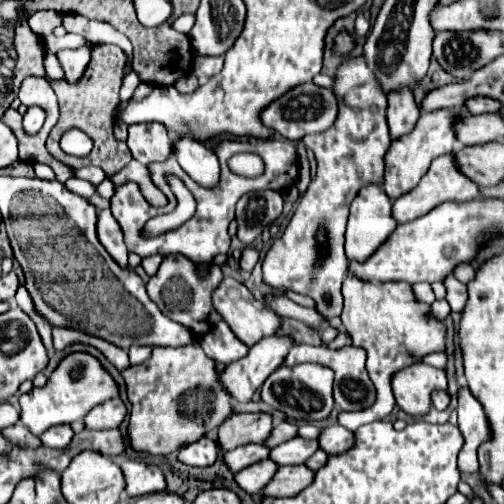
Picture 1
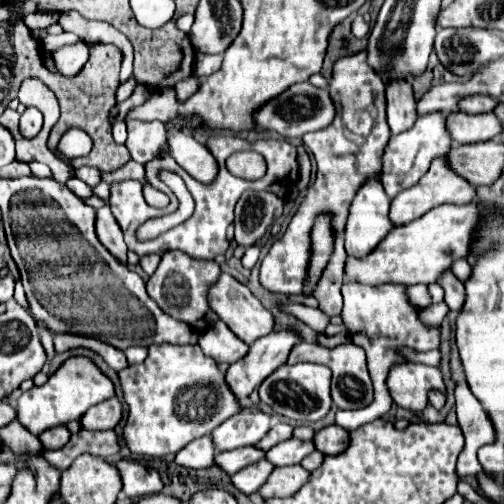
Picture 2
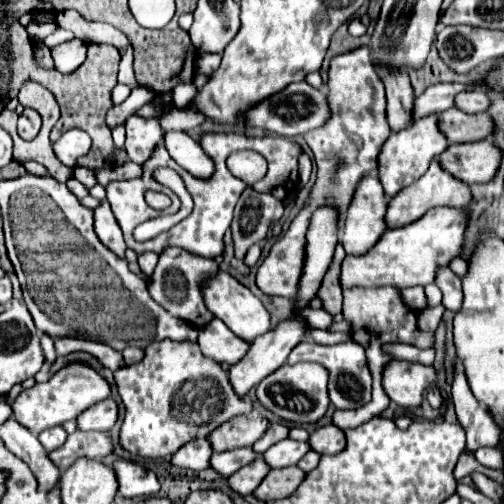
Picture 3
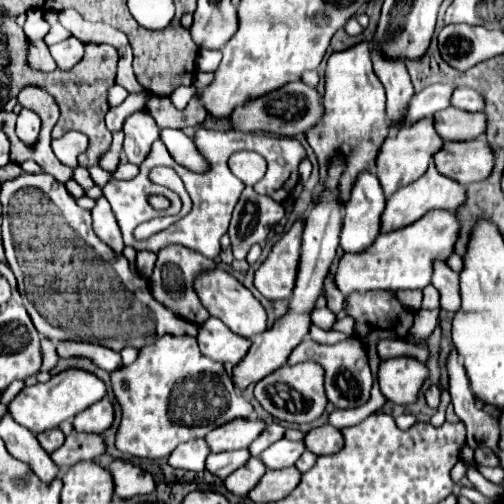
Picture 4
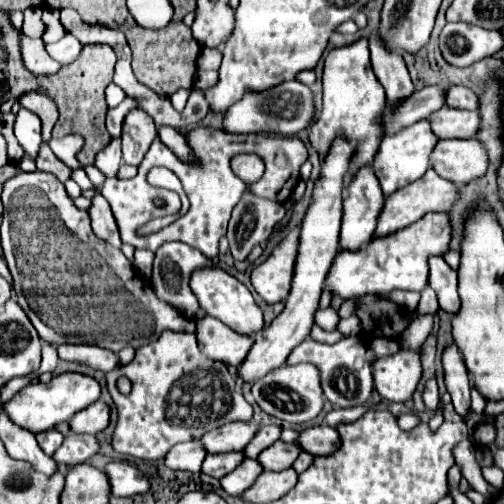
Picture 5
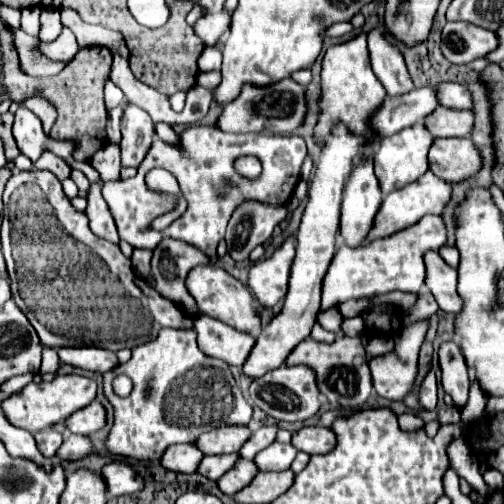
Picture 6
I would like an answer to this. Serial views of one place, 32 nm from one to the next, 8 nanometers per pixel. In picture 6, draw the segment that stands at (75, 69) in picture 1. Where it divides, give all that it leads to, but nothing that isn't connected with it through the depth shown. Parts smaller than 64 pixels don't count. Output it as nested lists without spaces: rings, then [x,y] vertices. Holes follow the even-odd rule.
[[[62,28],[60,36],[52,42],[40,42],[36,48],[42,56],[50,58],[50,60],[60,60],[60,62],[70,62],[76,52],[78,52],[78,44],[76,38],[72,34],[70,28]]]

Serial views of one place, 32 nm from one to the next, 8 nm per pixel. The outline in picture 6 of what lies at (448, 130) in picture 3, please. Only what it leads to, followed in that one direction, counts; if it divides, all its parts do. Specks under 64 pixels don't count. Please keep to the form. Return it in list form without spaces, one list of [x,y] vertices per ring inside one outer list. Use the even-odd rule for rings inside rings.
[[[444,106],[436,108],[436,112],[424,118],[424,124],[432,136],[452,138],[452,136],[468,136],[472,130],[472,112],[470,110],[448,110]]]

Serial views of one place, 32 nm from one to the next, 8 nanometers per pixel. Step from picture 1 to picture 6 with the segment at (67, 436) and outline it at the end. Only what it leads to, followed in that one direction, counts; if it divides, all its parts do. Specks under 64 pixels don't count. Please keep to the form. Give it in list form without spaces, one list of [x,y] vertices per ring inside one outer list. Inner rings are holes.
[[[46,428],[46,430],[36,432],[34,440],[36,440],[36,446],[42,452],[42,456],[54,458],[56,452],[58,452],[58,448],[60,448],[60,444],[62,444],[62,434],[54,432],[52,428]]]

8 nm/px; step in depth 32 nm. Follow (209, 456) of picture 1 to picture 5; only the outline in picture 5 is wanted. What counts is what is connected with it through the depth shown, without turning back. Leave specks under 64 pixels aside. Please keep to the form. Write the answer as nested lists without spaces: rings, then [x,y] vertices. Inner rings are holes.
[[[200,440],[176,444],[164,458],[164,464],[172,470],[186,470],[186,472],[200,472],[200,464],[206,452],[200,448]]]

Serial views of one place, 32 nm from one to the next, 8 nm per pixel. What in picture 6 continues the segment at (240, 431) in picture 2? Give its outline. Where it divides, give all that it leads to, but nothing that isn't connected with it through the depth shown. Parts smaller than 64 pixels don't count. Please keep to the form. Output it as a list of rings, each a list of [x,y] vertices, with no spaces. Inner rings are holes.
[[[214,428],[196,440],[196,448],[202,454],[230,454],[238,452],[248,436],[248,428]]]

